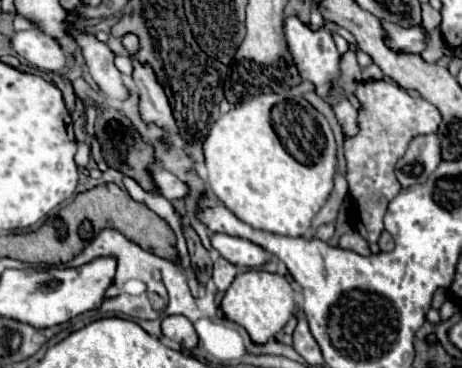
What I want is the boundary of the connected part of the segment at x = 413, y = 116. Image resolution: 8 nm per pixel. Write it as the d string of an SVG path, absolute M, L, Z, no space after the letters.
M363 81L357 87L357 97L363 103L359 111L361 131L345 139L345 159L347 159L347 181L351 195L351 223L369 241L375 243L383 233L383 217L387 213L387 203L401 191L395 179L395 163L407 151L407 143L419 135L435 133L441 123L441 113L423 97L409 95L395 81Z

